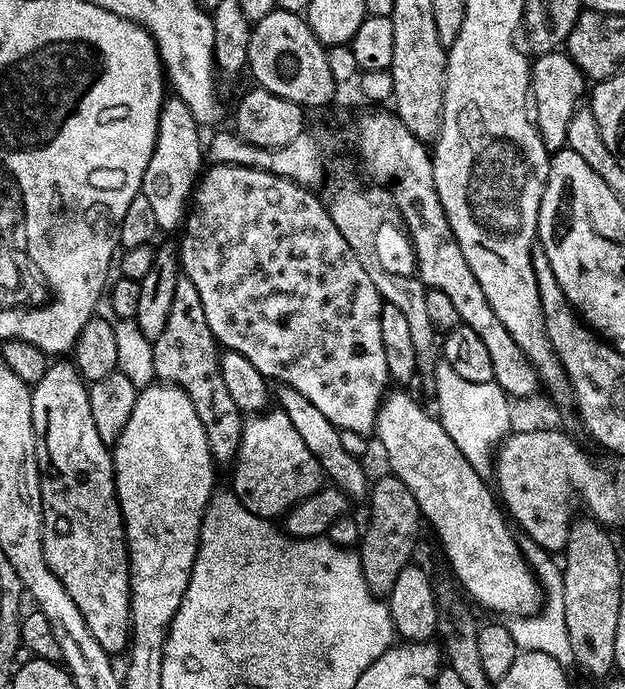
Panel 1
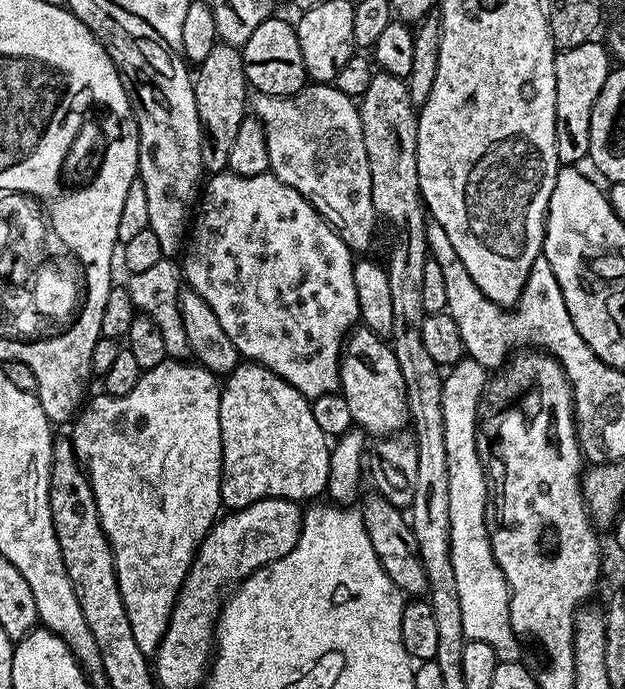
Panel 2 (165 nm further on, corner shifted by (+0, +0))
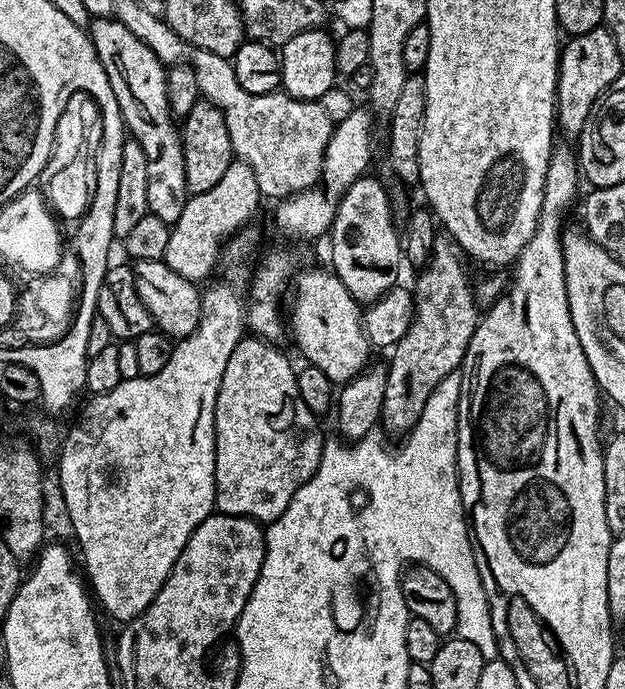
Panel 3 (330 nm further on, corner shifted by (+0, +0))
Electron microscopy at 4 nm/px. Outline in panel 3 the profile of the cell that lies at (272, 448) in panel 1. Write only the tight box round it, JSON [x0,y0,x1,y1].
[214,338,326,522]

